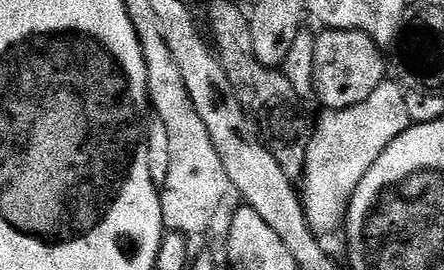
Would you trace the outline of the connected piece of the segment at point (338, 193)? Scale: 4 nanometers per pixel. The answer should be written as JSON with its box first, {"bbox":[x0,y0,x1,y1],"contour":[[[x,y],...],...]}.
{"bbox":[300,82,412,233],"contour":[[[401,82],[382,83],[360,105],[339,111],[323,110],[312,127],[306,167],[300,180],[300,194],[310,228],[319,233],[334,231],[343,226],[350,209],[350,198],[356,193],[364,173],[376,165],[376,157],[412,126],[410,107],[402,92]]]}

